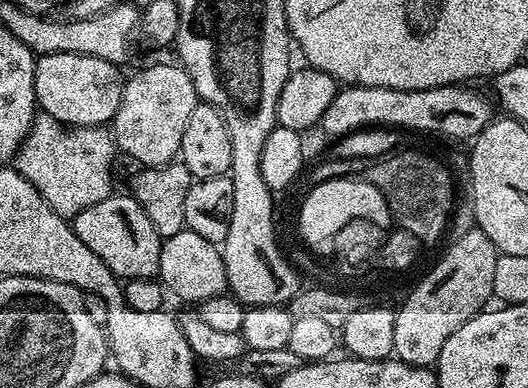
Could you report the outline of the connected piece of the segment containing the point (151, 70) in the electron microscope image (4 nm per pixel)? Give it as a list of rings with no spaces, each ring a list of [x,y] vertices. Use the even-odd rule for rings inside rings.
[[[174,65],[147,66],[132,78],[130,75],[123,83],[121,104],[109,126],[118,153],[128,154],[143,168],[176,161],[181,136],[185,136],[185,124],[189,124],[189,115],[201,101],[186,70],[182,65]]]

